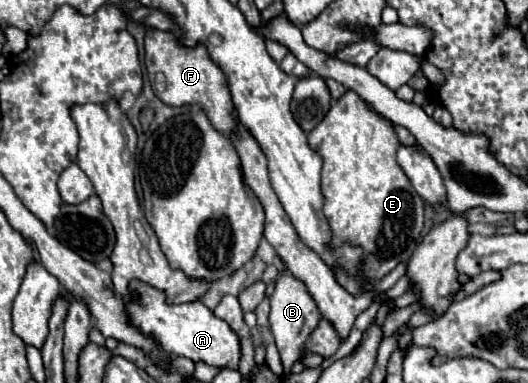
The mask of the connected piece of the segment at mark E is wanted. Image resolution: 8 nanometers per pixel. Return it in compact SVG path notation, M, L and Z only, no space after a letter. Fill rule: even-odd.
M351 89L345 91L343 97L331 103L329 113L325 119L309 133L309 145L323 157L323 171L321 171L321 189L325 197L323 213L329 219L331 231L333 231L333 243L351 243L351 245L361 245L365 249L363 255L363 267L365 275L371 281L383 279L397 263L407 261L419 239L421 239L421 229L423 229L423 209L425 203L421 197L417 197L417 191L413 189L411 181L403 173L403 169L397 165L397 131L391 121L375 113L357 93Z

